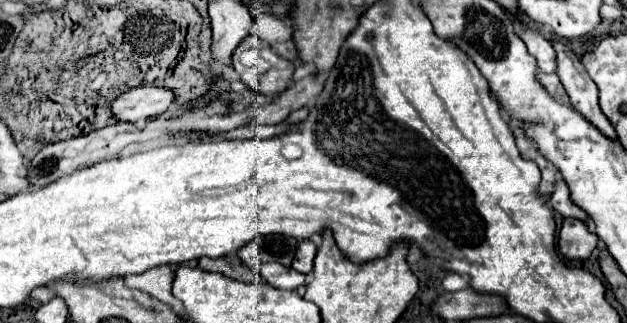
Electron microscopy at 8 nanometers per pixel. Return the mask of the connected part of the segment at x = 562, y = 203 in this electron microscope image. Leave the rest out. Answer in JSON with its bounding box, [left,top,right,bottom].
[550,178,588,222]

